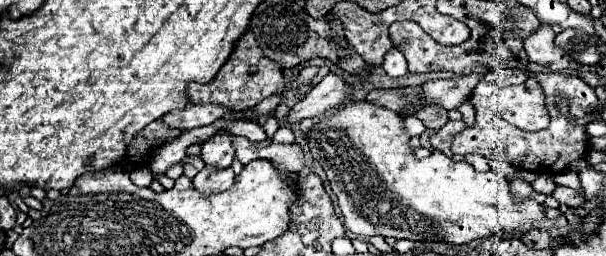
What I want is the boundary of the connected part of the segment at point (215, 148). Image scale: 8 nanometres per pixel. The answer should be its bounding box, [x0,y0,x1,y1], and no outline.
[201,134,235,168]

